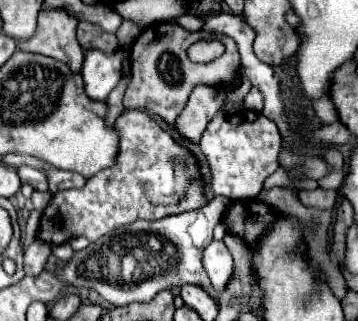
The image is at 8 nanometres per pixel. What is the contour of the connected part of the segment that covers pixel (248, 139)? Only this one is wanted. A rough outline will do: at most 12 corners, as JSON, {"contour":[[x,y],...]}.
{"contour":[[218,111],[200,139],[212,191],[256,199],[278,169],[278,127]]}

